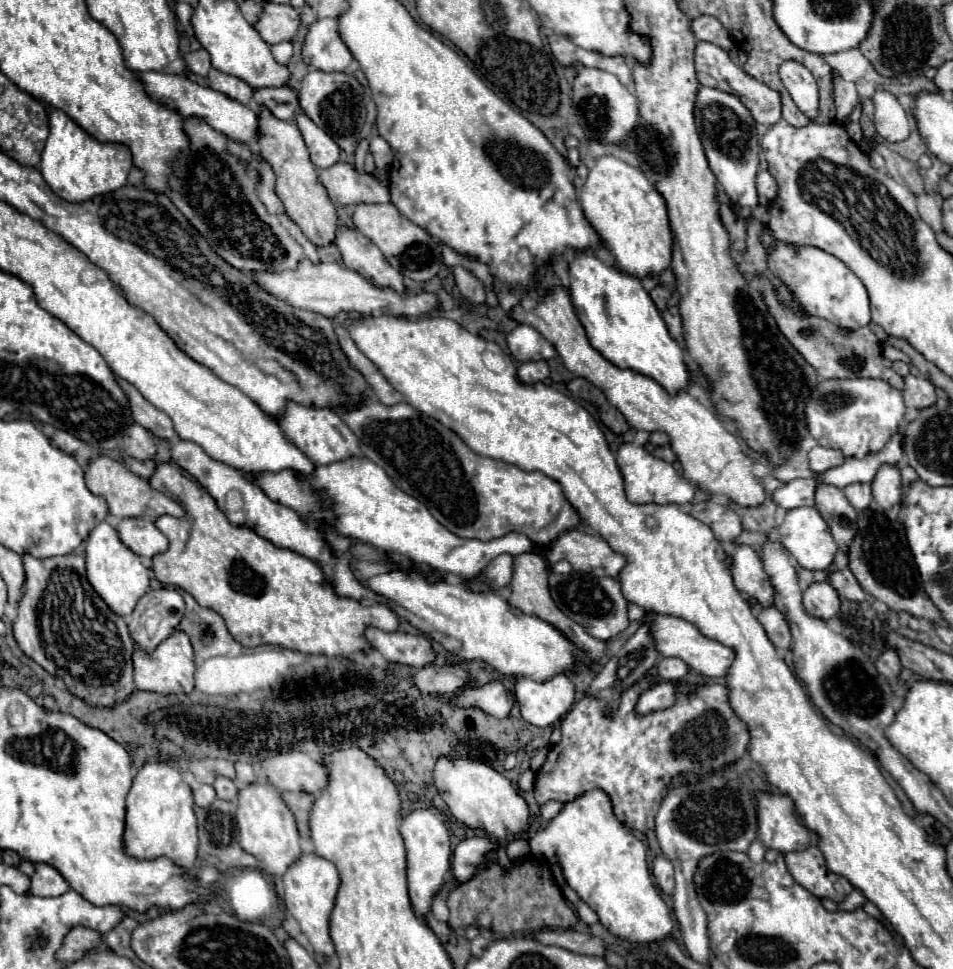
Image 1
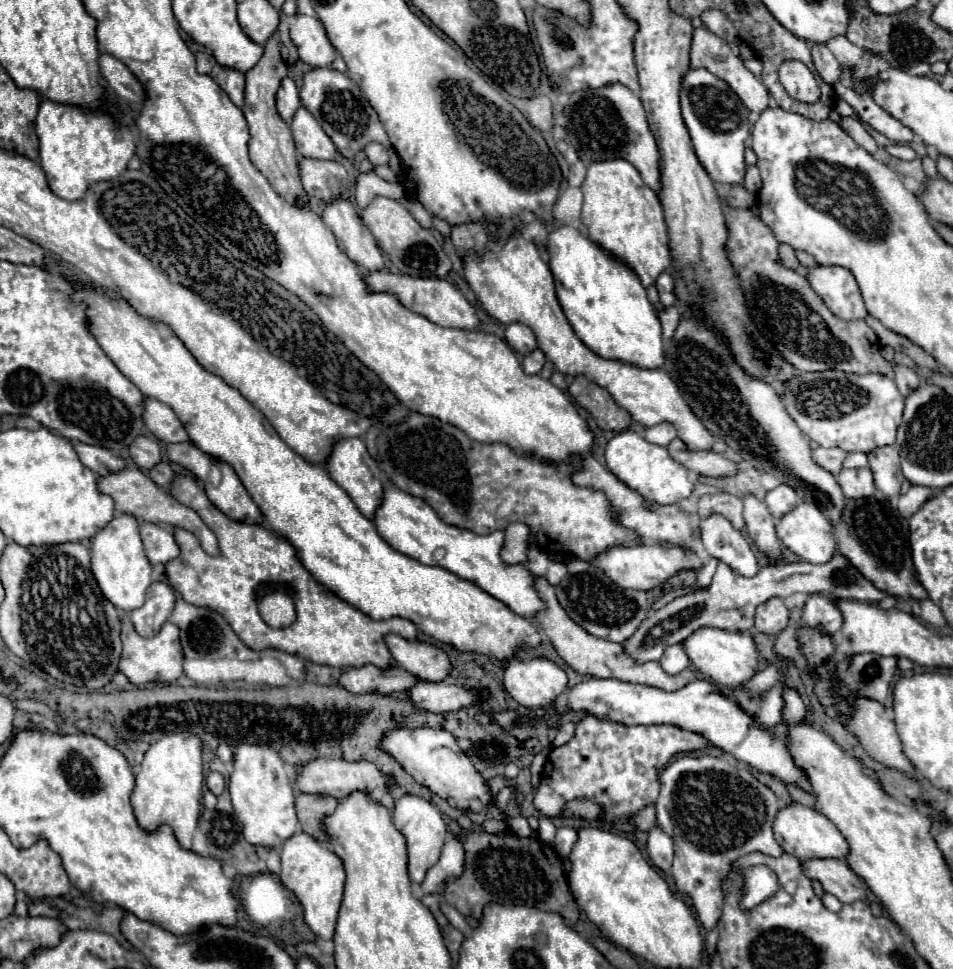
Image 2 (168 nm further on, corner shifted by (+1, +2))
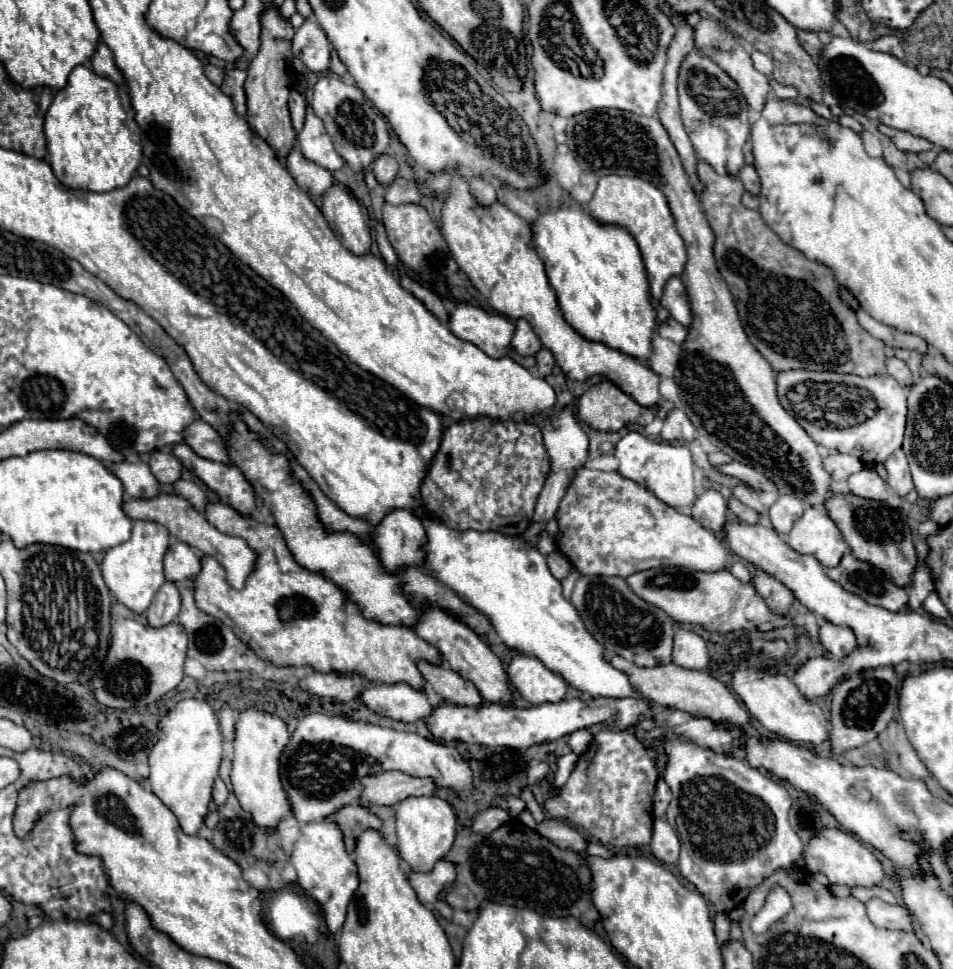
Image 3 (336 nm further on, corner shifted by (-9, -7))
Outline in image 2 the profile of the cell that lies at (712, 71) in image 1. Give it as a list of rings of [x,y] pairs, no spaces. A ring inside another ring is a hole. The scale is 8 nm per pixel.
[[[696,28],[694,30],[694,38],[692,38],[692,50],[690,50],[690,66],[692,68],[706,68],[708,72],[712,72],[714,76],[718,76],[720,80],[724,80],[744,102],[744,106],[750,112],[764,112],[764,108],[768,108],[768,100],[770,94],[766,90],[766,86],[742,64],[742,60],[738,58],[738,54],[734,54],[734,50],[730,48],[730,44],[726,44],[722,38],[718,38],[716,34],[712,34],[708,28]]]

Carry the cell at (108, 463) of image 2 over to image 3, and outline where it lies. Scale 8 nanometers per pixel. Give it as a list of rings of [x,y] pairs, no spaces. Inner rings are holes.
[[[122,461],[122,463],[114,463],[108,467],[124,485],[124,491],[128,493],[128,497],[134,499],[150,499],[162,493],[160,483],[156,481],[156,477],[150,473],[148,463],[130,463],[130,461]]]

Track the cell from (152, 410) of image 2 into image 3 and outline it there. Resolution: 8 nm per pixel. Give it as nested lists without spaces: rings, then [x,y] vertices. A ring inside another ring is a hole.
[[[196,419],[188,429],[186,429],[186,439],[188,443],[200,457],[218,461],[218,463],[230,463],[228,449],[222,441],[222,437],[202,419]]]

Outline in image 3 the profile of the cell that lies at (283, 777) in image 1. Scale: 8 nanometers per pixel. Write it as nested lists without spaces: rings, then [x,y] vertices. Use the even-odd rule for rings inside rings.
[[[398,771],[368,775],[360,783],[364,787],[362,799],[370,805],[394,805],[406,797],[434,795],[438,789],[430,777],[412,777]]]

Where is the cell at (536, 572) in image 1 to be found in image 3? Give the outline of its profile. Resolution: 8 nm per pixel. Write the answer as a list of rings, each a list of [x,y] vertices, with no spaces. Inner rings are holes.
[[[608,653],[608,659],[612,661],[614,667],[618,667],[620,671],[624,671],[632,685],[638,689],[638,693],[642,693],[646,699],[670,707],[670,709],[680,709],[684,713],[690,713],[692,717],[702,717],[702,719],[710,719],[718,729],[738,729],[742,735],[740,739],[734,741],[736,747],[746,749],[746,741],[748,739],[762,739],[762,733],[758,729],[758,725],[754,725],[752,717],[748,715],[748,711],[738,703],[736,695],[718,679],[714,679],[712,675],[698,671],[698,673],[690,673],[690,669],[678,669],[678,665],[658,665],[658,667],[636,667],[634,663],[628,663],[622,657],[616,657],[614,653]]]

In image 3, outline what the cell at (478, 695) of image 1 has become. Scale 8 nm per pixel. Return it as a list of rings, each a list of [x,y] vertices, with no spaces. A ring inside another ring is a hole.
[[[370,681],[366,683],[358,699],[376,715],[390,717],[404,723],[426,719],[434,709],[428,703],[424,691],[416,691],[406,683],[384,685],[384,683]]]

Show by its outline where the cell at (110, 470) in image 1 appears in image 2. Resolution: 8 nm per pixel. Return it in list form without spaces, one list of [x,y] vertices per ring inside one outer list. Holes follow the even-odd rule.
[[[122,468],[118,472],[112,472],[108,476],[100,476],[98,478],[98,488],[100,492],[112,496],[114,504],[116,504],[116,510],[118,512],[124,512],[124,514],[132,514],[136,516],[138,520],[142,522],[154,522],[154,524],[168,524],[168,526],[180,526],[192,534],[196,534],[200,538],[200,544],[202,548],[208,552],[208,554],[218,554],[218,542],[216,542],[216,536],[214,532],[200,520],[200,516],[180,504],[178,500],[174,500],[168,492],[164,492],[164,488],[156,486],[148,476],[146,472],[142,472],[140,468]]]

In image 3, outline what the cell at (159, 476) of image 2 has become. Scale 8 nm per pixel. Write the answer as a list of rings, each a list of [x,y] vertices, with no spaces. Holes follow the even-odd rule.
[[[180,479],[180,481],[174,483],[174,489],[176,489],[178,495],[182,495],[184,499],[188,499],[188,501],[194,505],[194,509],[198,509],[200,513],[206,511],[208,497],[206,497],[206,493],[204,493],[194,481],[184,481],[184,479]]]

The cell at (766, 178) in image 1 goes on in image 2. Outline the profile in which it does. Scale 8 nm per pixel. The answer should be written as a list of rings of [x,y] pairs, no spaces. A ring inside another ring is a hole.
[[[748,166],[746,170],[746,178],[744,178],[744,184],[742,184],[750,194],[758,194],[760,190],[760,172],[756,166]]]

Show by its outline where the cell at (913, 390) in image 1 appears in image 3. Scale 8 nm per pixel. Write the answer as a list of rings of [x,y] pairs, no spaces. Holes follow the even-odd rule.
[[[886,357],[886,371],[904,387],[910,387],[914,383],[908,365],[898,357]]]

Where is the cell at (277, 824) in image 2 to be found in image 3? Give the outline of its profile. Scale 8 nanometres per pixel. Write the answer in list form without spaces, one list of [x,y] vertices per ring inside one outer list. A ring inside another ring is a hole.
[[[246,707],[238,715],[234,731],[234,759],[230,773],[234,795],[238,797],[240,805],[252,815],[258,827],[276,829],[282,817],[292,815],[292,807],[280,783],[280,755],[290,739],[286,723],[278,715],[260,711],[256,707]]]

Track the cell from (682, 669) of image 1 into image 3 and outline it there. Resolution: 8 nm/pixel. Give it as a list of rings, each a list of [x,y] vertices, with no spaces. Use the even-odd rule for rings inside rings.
[[[678,629],[674,635],[674,663],[684,669],[704,669],[710,661],[706,641],[688,629]]]

